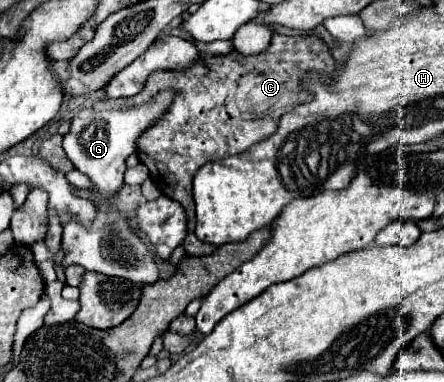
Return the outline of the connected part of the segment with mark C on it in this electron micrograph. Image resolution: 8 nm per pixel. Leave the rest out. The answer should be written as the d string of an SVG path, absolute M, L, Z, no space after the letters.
M273 34L269 48L263 50L261 54L243 56L237 50L233 50L225 56L205 54L205 56L197 58L197 62L193 62L193 66L189 66L185 70L175 70L175 72L173 70L159 70L157 74L151 74L149 82L145 84L145 90L141 90L141 94L135 94L133 98L113 100L113 98L103 96L101 100L97 100L93 104L93 108L95 110L121 110L121 108L129 108L129 106L141 106L141 104L147 104L161 90L177 90L177 98L173 98L173 102L169 104L169 110L137 138L137 156L149 168L151 180L157 184L161 194L177 200L185 208L187 236L183 240L183 246L185 246L187 254L203 256L203 254L211 254L215 250L215 246L205 244L195 236L195 204L193 204L193 192L191 192L191 182L193 182L195 172L207 162L215 162L215 160L227 158L227 156L241 154L249 146L275 134L277 122L285 112L289 112L295 106L305 104L313 98L313 94L307 92L303 86L307 72L317 72L325 82L333 82L335 70L337 70L335 60L333 60L327 44L321 38Z

